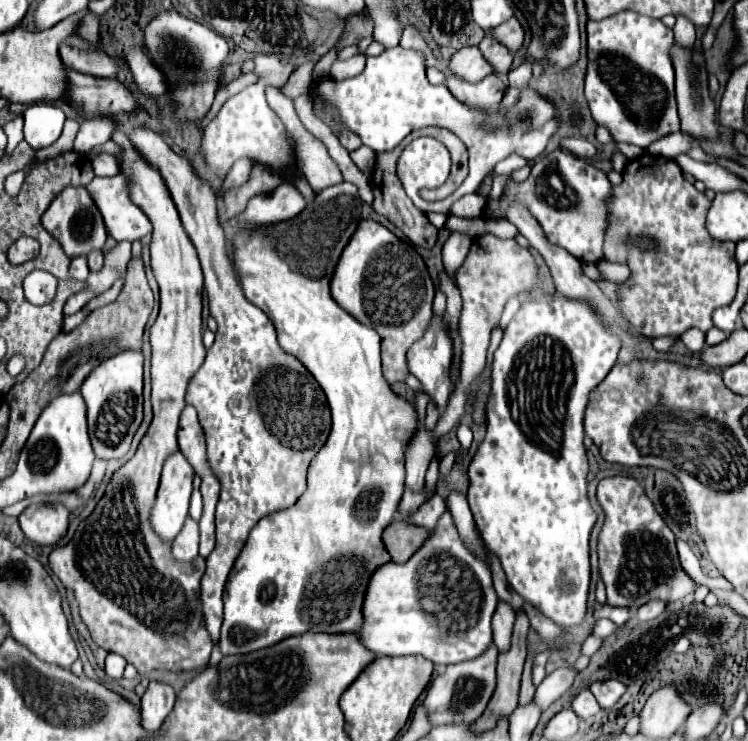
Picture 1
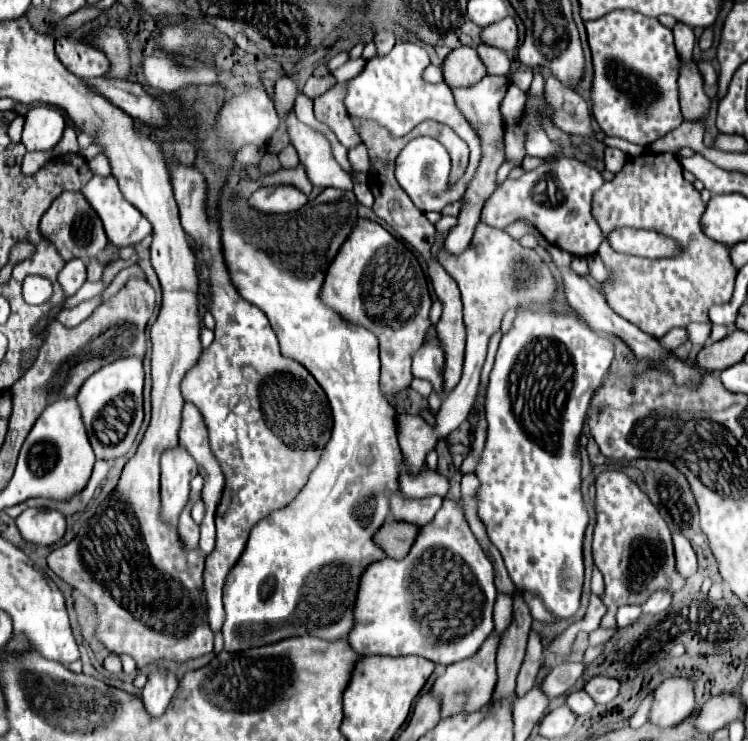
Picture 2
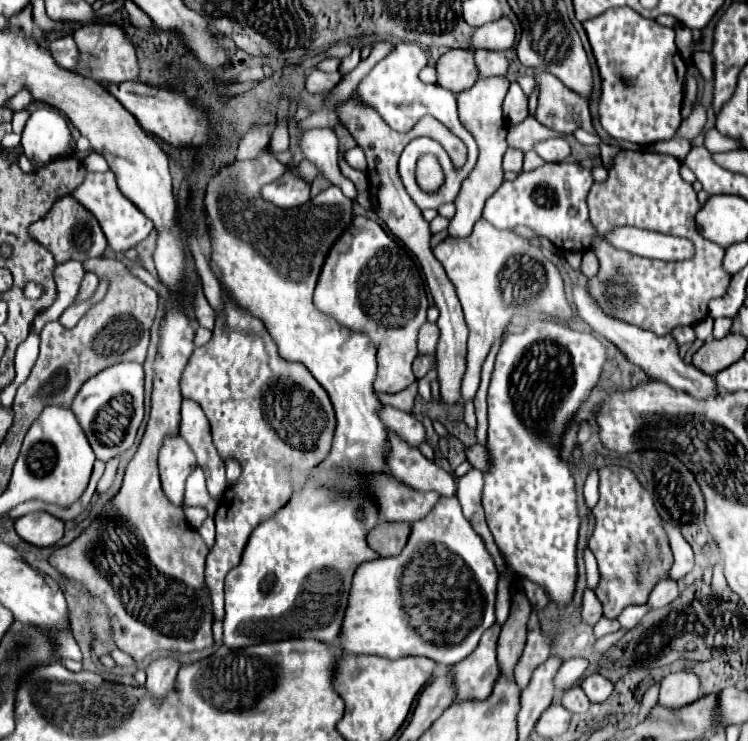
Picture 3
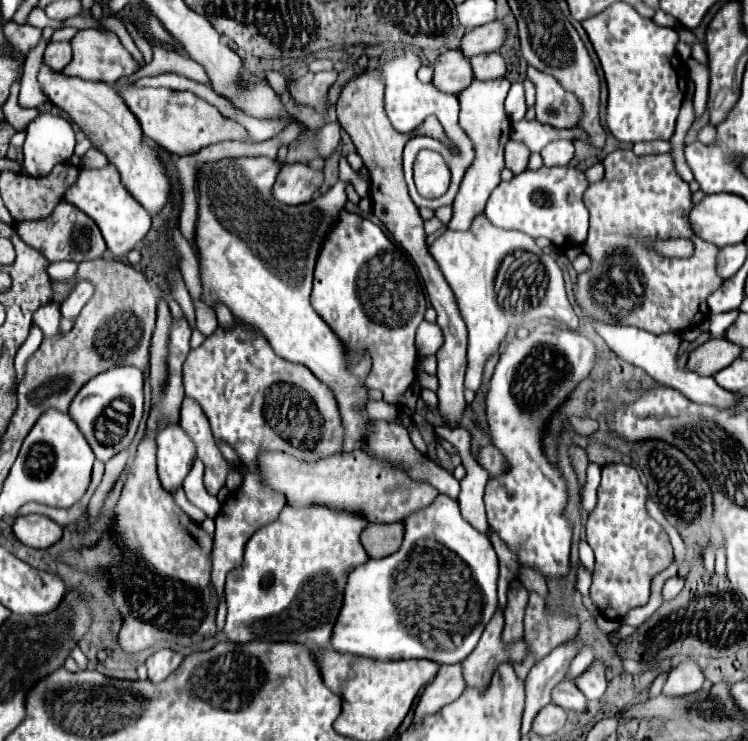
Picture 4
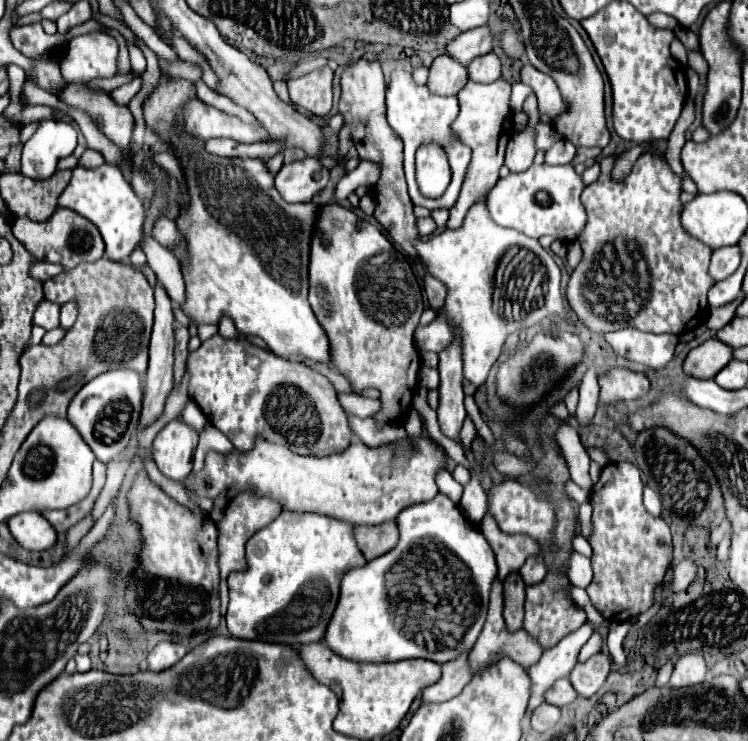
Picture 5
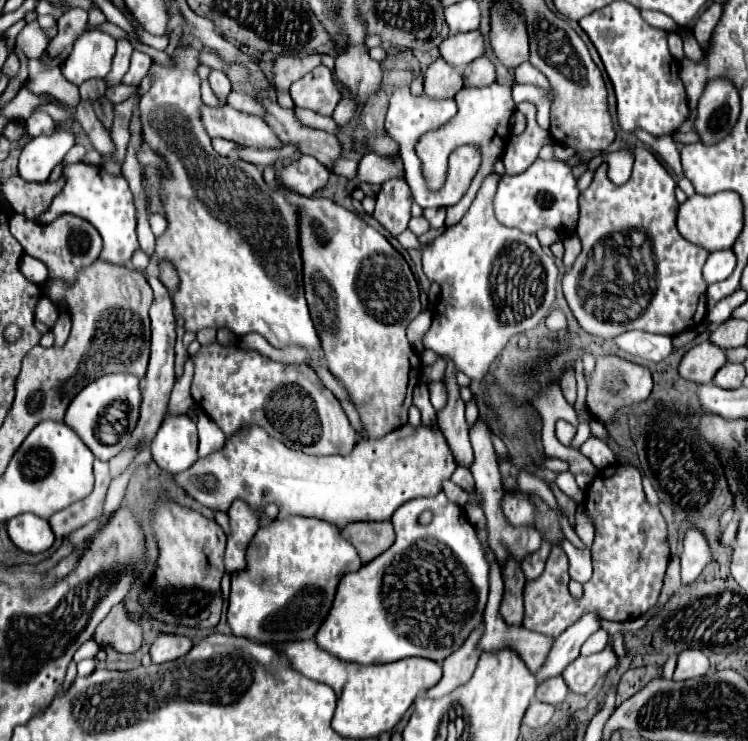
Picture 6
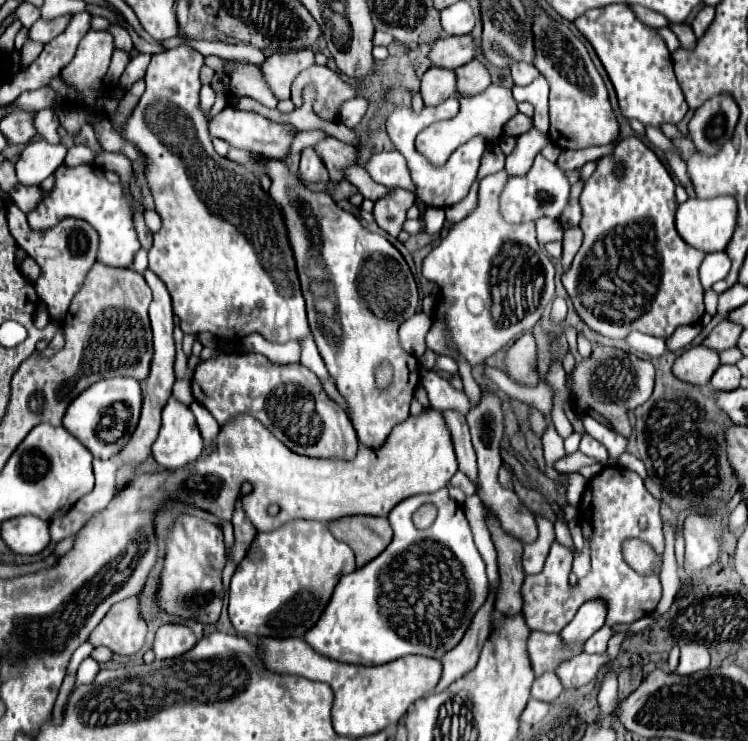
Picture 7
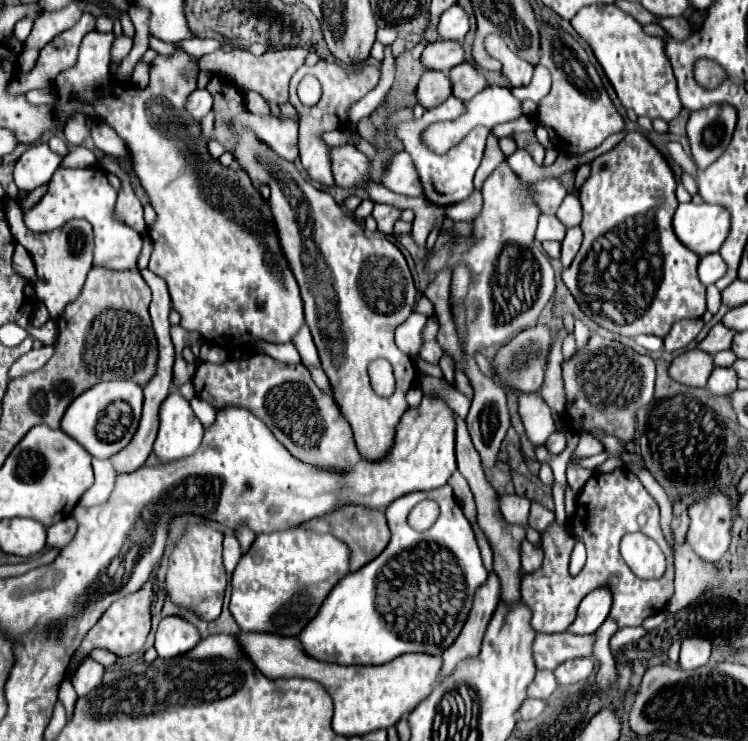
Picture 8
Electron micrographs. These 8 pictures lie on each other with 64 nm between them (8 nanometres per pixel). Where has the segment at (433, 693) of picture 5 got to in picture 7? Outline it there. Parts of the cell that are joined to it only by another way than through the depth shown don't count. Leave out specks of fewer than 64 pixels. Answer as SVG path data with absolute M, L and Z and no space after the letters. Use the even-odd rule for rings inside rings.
M490 592L484 608L480 608L480 612L476 612L468 632L464 634L464 640L460 640L460 644L456 648L452 648L452 652L446 652L442 656L444 672L442 672L438 686L434 688L434 694L444 692L452 682L464 678L476 666L484 640L488 638L488 632L490 632L488 620L492 616L492 610L494 610L494 596Z

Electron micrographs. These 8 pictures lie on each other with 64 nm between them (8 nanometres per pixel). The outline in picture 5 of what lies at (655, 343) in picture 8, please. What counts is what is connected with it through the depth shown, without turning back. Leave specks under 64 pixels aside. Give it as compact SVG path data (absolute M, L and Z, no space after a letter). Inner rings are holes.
M632 328L604 332L602 336L616 354L652 370L664 370L674 358L674 348L678 344L676 334L650 334Z

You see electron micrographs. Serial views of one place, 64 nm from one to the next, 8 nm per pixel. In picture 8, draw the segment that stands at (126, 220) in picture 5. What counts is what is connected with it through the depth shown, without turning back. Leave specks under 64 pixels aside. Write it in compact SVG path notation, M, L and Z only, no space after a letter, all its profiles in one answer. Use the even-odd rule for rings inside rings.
M100 166L90 168L58 168L48 184L48 192L42 200L24 214L24 222L32 232L48 232L60 228L72 218L84 218L94 228L94 266L110 270L132 270L136 268L138 254L142 250L142 238L136 230L116 218L116 196L118 192L108 184L106 172Z

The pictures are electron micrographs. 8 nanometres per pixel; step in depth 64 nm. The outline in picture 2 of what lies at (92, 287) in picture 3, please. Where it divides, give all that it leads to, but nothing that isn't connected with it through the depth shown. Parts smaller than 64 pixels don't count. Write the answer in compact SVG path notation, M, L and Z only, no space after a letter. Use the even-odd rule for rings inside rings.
M90 258L88 260L88 280L100 280L104 272L104 262L100 262L98 258Z

